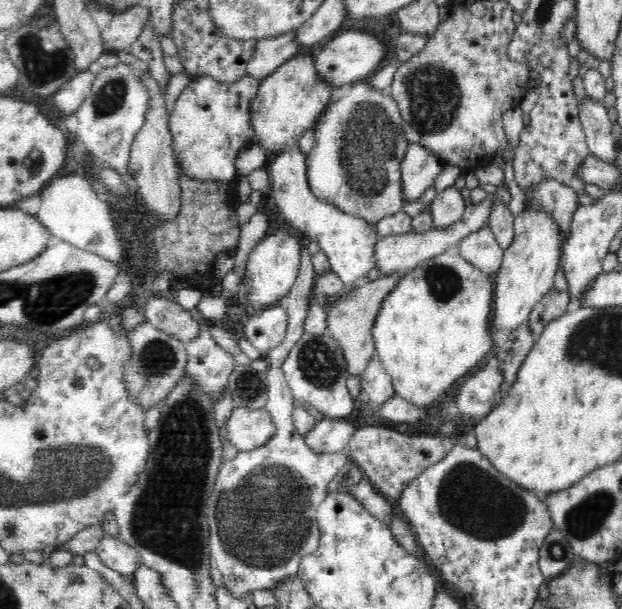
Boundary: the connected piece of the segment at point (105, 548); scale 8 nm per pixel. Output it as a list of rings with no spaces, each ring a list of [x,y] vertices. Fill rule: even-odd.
[[[105,534],[103,540],[98,544],[95,554],[107,568],[128,579],[133,579],[138,568],[141,568],[138,552],[125,544],[118,535]]]

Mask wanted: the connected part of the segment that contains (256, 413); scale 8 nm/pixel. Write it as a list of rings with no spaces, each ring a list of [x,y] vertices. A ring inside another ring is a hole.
[[[234,406],[225,422],[225,428],[226,438],[240,453],[261,447],[277,431],[273,416],[265,406],[260,408]]]

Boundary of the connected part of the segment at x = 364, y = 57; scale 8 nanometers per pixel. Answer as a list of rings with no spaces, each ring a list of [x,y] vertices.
[[[347,30],[332,40],[325,41],[323,50],[316,56],[315,65],[320,76],[332,83],[334,88],[348,86],[378,70],[378,66],[386,58],[386,50],[388,50],[388,44],[384,42],[383,34]]]

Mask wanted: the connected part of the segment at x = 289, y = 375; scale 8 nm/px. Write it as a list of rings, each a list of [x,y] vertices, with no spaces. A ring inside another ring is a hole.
[[[328,331],[320,336],[302,334],[296,345],[286,354],[282,370],[293,398],[312,404],[324,418],[344,419],[354,410],[354,399],[346,387],[349,372],[343,352]]]

